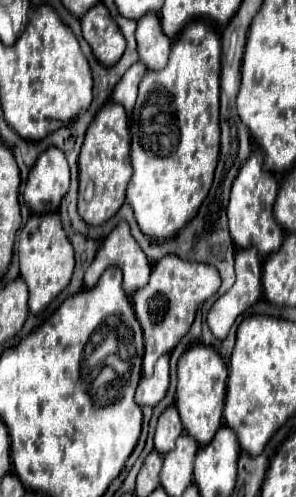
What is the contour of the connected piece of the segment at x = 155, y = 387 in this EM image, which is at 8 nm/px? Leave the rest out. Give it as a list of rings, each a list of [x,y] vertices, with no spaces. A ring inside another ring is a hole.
[[[160,356],[154,368],[152,376],[144,376],[136,388],[136,404],[138,406],[156,406],[170,384],[170,366],[168,366],[168,356]]]

